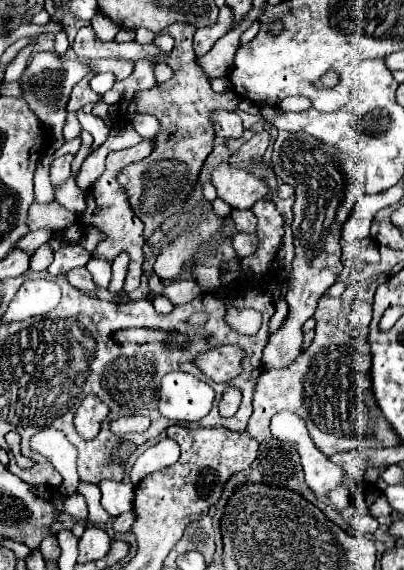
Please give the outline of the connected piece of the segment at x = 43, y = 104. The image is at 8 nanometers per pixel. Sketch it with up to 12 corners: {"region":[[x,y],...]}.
{"region":[[39,52],[17,80],[45,126],[65,126],[73,86],[89,72],[125,80],[125,60]]}

